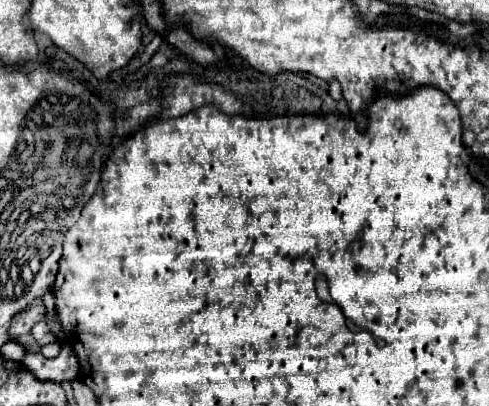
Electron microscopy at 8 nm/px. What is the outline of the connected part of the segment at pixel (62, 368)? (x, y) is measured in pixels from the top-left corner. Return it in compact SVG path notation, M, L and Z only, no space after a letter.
M69 346L61 348L61 354L53 360L45 358L41 352L31 352L25 348L25 366L39 378L39 380L49 380L49 382L73 382L79 372L77 356Z

